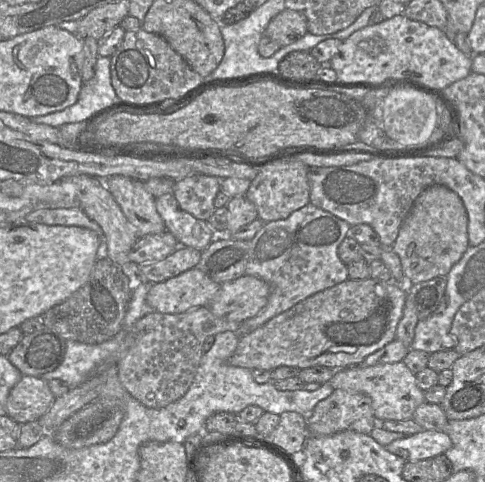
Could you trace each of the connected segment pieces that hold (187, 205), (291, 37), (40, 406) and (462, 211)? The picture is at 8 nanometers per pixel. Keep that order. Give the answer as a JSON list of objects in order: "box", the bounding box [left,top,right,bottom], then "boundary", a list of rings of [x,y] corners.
[{"box":[173,173,221,221],"boundary":[[[194,173],[175,181],[173,195],[179,206],[199,220],[207,221],[215,210],[214,199],[221,190],[221,180],[215,176]]]},{"box":[264,9,307,47],"boundary":[[[285,9],[270,21],[264,35],[285,47],[295,43],[307,33],[306,17],[300,12]]]},{"box":[5,375,54,424],"boundary":[[[23,375],[7,397],[5,415],[19,424],[36,421],[49,410],[54,399],[48,381]]]},{"box":[392,185,469,284],"boundary":[[[444,185],[424,189],[404,219],[392,249],[400,258],[407,284],[447,276],[469,247],[468,214],[462,199]]]}]

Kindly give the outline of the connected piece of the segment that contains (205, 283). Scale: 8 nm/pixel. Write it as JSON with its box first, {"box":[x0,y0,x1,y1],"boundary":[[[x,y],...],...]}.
{"box":[147,267,220,313],"boundary":[[[194,267],[166,281],[150,284],[147,303],[151,311],[183,313],[207,306],[220,287],[219,283]]]}

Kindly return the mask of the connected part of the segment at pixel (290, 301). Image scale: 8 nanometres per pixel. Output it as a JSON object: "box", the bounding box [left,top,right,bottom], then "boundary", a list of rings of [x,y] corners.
{"box":[237,203,350,334],"boundary":[[[312,203],[285,219],[264,223],[250,241],[245,274],[267,282],[271,293],[267,305],[256,316],[243,321],[237,334],[248,334],[307,297],[348,280],[347,265],[339,258],[338,248],[350,227],[346,221]]]}

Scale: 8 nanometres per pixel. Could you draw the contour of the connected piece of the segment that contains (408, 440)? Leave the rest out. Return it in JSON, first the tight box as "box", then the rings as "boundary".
{"box":[383,430,452,462],"boundary":[[[422,430],[394,440],[383,447],[406,462],[415,462],[445,454],[452,447],[452,441],[445,432]]]}

